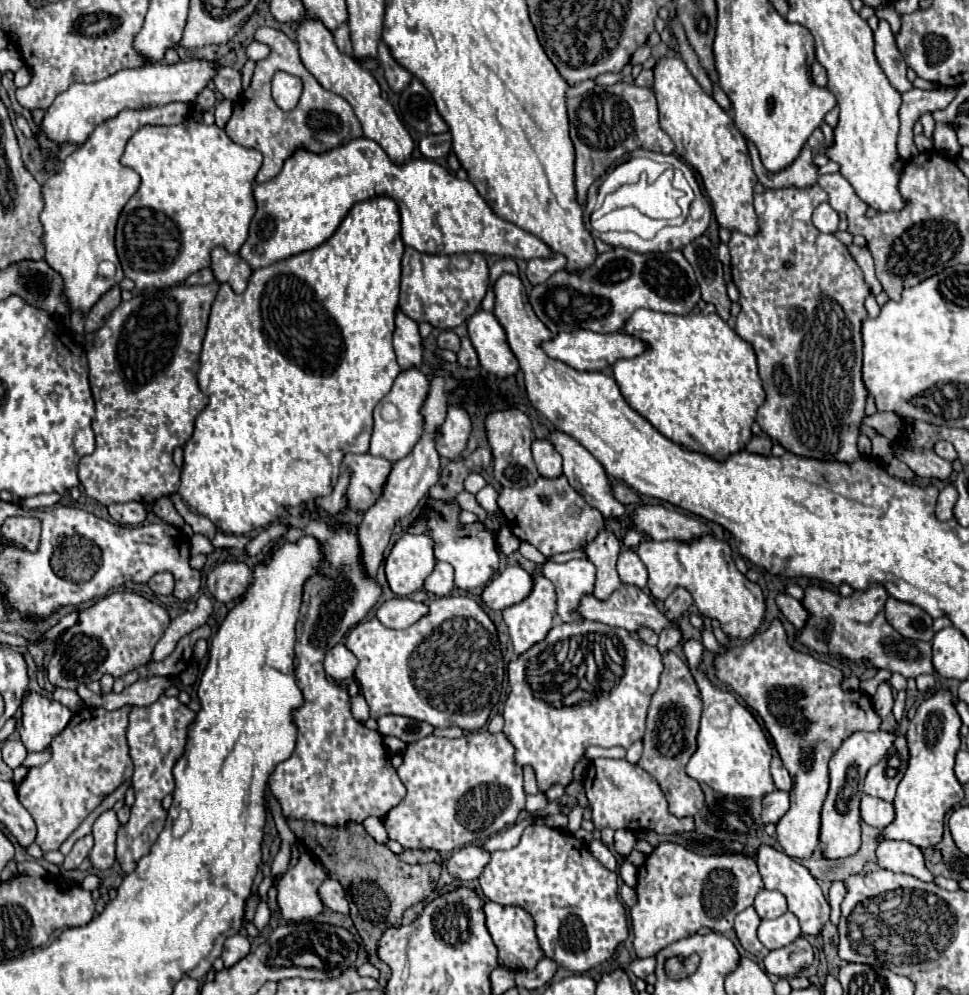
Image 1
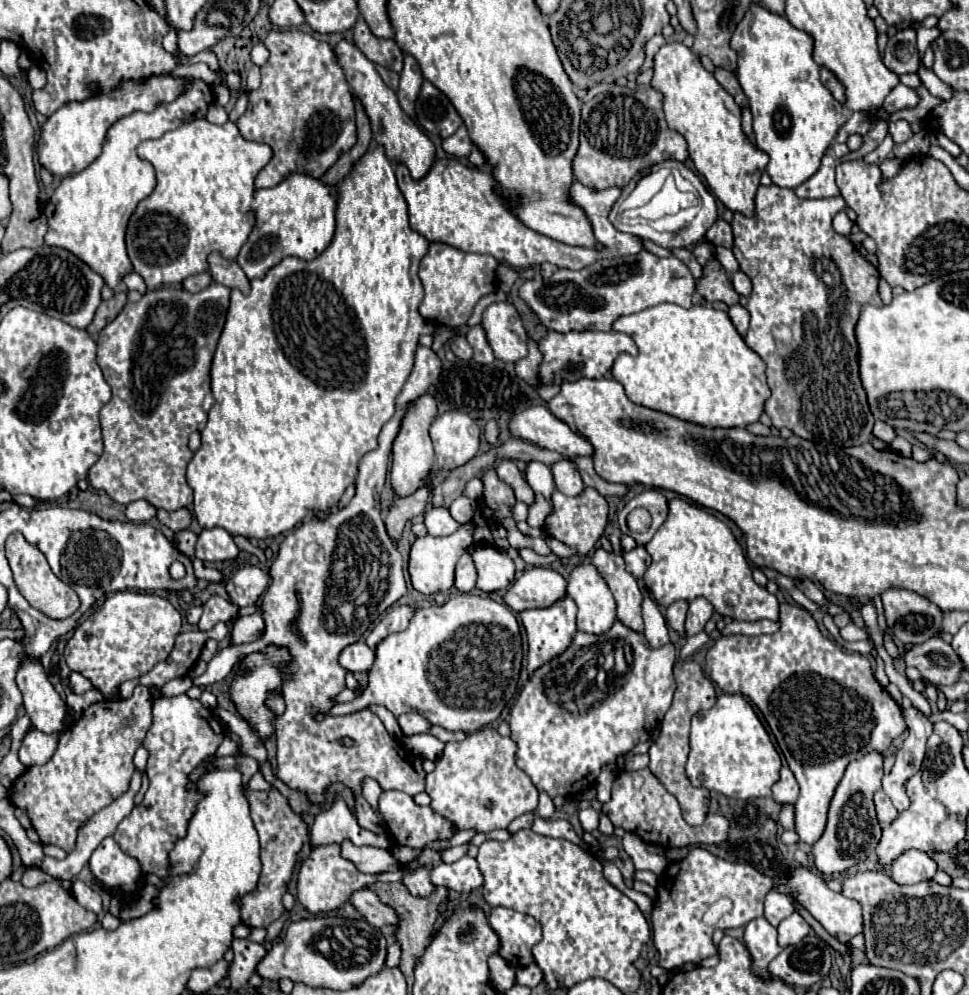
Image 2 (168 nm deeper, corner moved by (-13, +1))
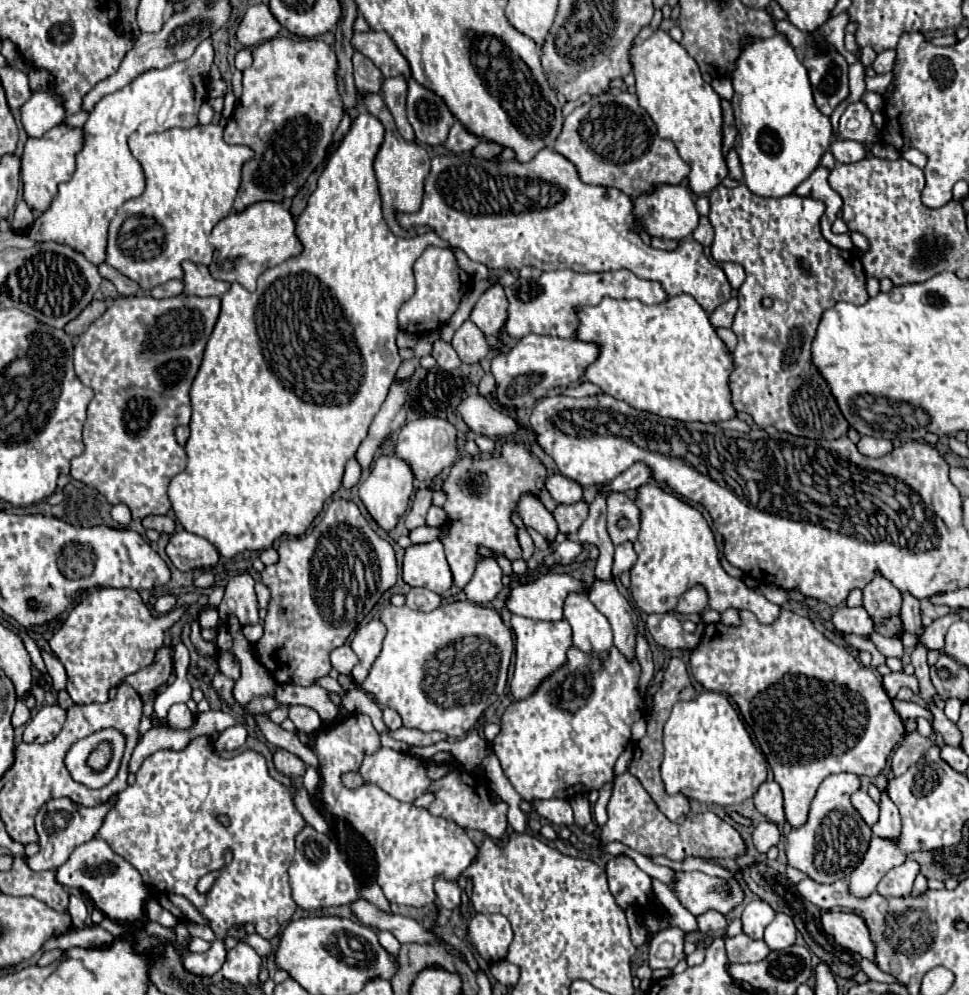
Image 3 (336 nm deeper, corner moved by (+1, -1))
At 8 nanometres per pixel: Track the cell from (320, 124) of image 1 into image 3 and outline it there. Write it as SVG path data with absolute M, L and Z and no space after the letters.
M275 37L275 39L271 39L271 41L265 41L265 43L257 45L257 47L253 47L253 65L243 71L243 95L241 95L241 99L239 99L239 105L237 105L235 111L233 111L231 121L229 121L227 127L225 127L225 141L227 141L227 143L233 143L233 145L247 145L247 147L251 147L251 149L255 151L255 157L243 165L243 171L241 171L241 187L239 187L237 197L235 197L233 209L235 209L235 211L245 211L249 205L259 203L259 201L283 203L283 201L289 201L291 197L295 197L295 193L299 191L299 187L307 181L307 177L309 177L309 175L315 171L315 167L323 161L325 151L327 151L327 145L331 143L331 137L333 137L337 125L341 123L343 113L345 113L345 107L343 107L341 95L339 95L339 91L337 91L337 57L335 57L335 51L331 51L331 47L329 47L327 43L323 43L321 39L289 39L289 37Z

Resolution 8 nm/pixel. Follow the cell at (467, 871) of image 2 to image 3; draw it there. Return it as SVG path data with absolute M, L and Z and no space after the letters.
M439 877L435 881L435 893L437 893L439 903L449 911L457 909L459 903L461 903L461 889L459 889L459 885L455 881L445 881L445 879Z

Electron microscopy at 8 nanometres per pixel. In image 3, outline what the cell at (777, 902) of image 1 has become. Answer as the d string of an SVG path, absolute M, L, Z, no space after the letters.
M751 901L741 913L743 933L751 939L763 939L765 927L773 921L775 911L765 901Z

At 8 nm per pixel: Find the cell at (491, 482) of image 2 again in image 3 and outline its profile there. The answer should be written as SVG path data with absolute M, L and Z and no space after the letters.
M511 439L501 445L499 457L473 457L465 455L453 463L449 475L441 483L441 491L447 495L447 503L443 505L449 523L441 529L439 541L445 547L445 555L449 567L453 571L453 579L457 587L465 587L477 567L477 561L485 557L479 555L479 547L491 549L495 555L505 555L509 561L521 559L523 551L517 541L517 527L511 521L511 515L517 511L517 503L523 495L539 495L545 489L547 469L535 457L523 441Z

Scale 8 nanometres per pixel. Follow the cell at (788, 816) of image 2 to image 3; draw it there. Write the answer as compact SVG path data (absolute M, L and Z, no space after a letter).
M763 821L755 827L753 831L753 843L755 843L755 849L759 853L767 853L771 847L775 847L779 843L781 835L779 835L779 829L775 823L771 821Z

